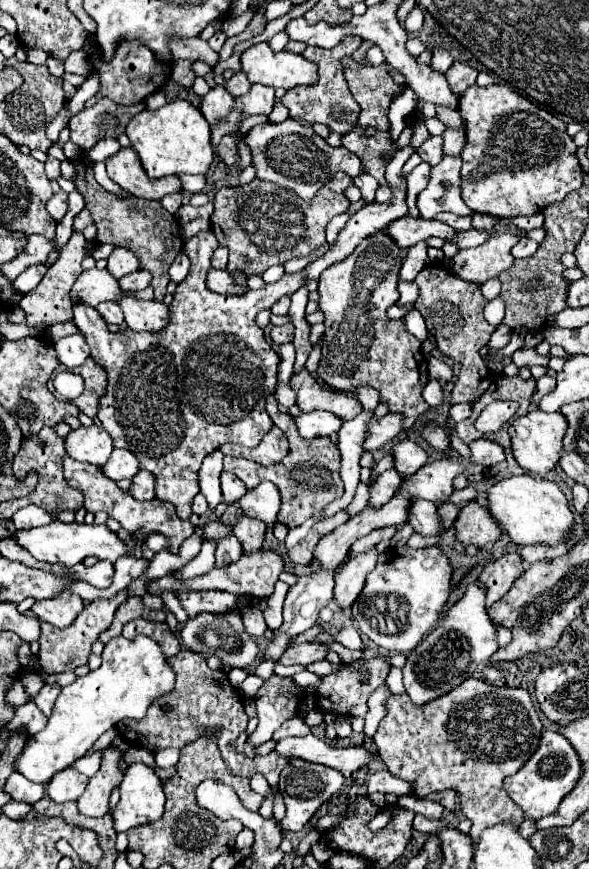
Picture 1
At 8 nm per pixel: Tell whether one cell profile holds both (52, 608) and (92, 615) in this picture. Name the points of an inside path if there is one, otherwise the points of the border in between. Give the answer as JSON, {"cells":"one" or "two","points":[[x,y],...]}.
{"cells":"two","points":[[41,622],[49,623],[54,625],[54,627],[64,630],[70,627],[85,607]]}

